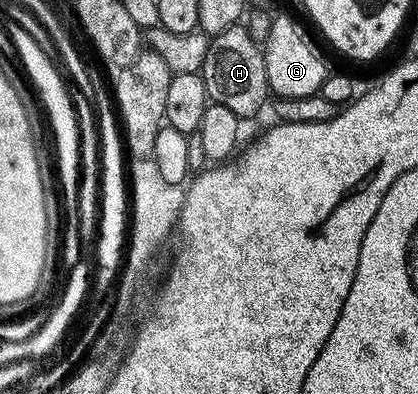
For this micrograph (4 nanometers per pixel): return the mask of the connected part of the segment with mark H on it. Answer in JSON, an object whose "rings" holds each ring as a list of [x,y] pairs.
{"rings":[[[241,23],[212,34],[200,74],[210,102],[235,111],[242,119],[255,116],[264,107],[265,100],[271,97],[264,48]]]}

